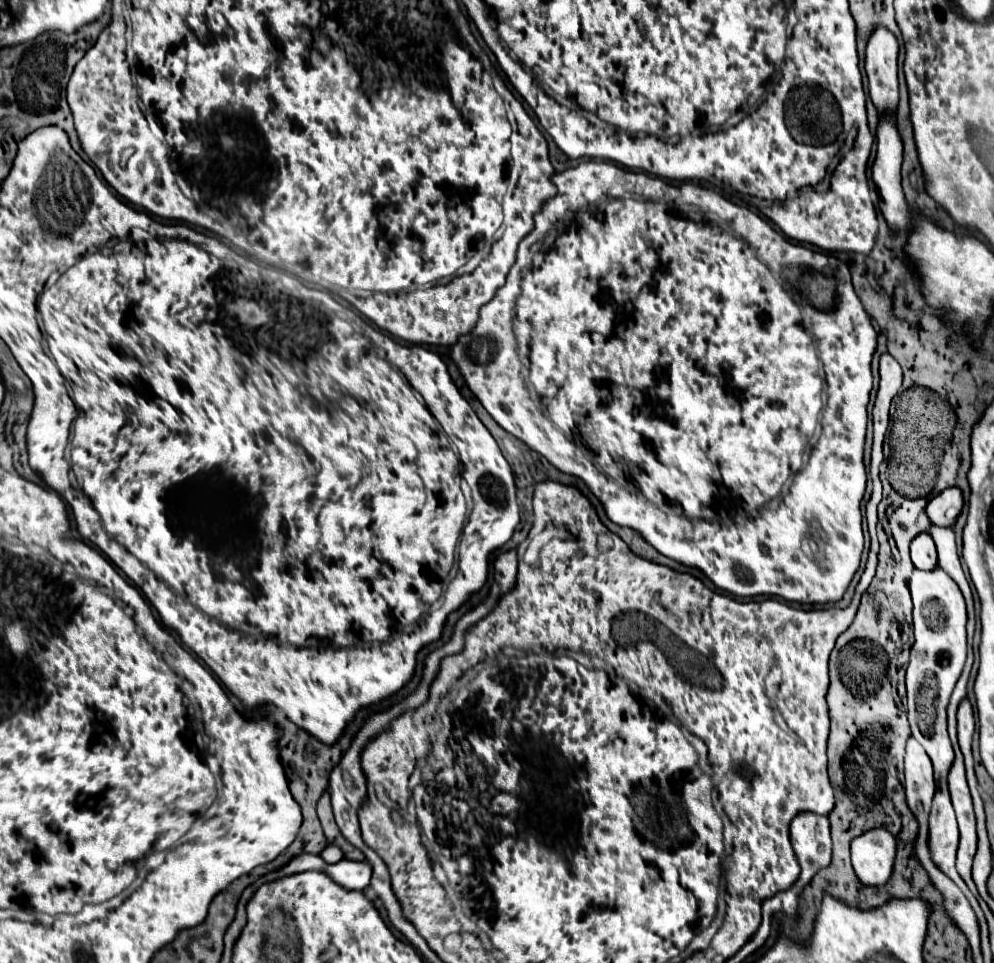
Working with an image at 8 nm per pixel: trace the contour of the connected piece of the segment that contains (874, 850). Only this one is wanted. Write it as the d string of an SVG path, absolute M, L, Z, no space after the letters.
M884 828L852 840L852 866L862 886L884 886L892 874L894 856L896 840Z

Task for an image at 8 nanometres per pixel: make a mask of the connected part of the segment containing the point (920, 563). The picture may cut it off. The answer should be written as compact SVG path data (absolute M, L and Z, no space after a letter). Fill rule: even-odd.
M922 532L912 540L910 554L912 554L914 566L920 570L932 570L938 564L936 562L936 546L928 532Z

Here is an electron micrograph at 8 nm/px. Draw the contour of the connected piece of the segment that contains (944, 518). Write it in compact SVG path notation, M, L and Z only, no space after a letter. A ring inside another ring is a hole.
M954 486L954 488L946 488L938 496L934 496L926 506L926 514L928 514L930 522L936 526L954 526L962 508L964 508L962 490Z

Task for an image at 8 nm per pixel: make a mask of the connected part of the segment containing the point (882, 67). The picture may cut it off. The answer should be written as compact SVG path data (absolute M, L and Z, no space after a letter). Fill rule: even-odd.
M876 26L866 44L864 68L870 80L870 96L880 112L898 106L898 40L886 26Z

